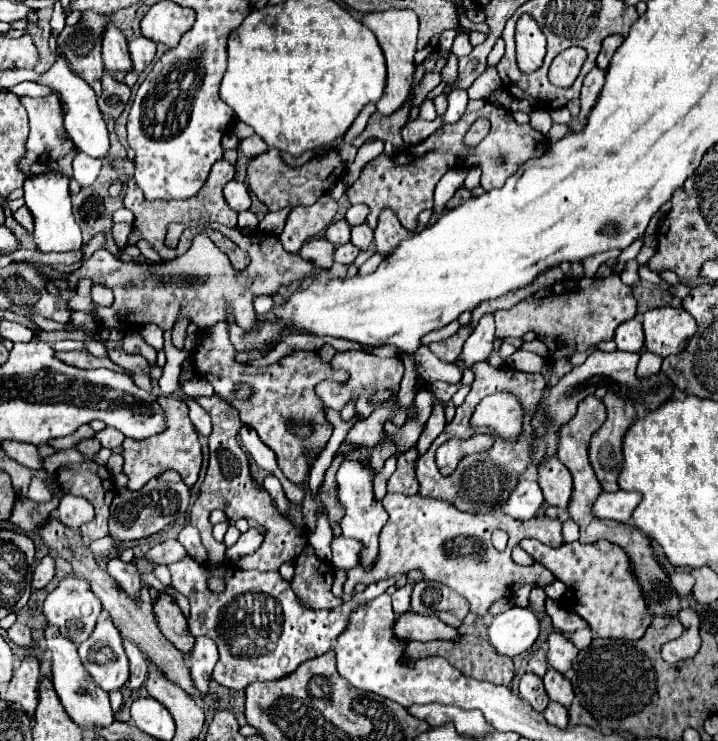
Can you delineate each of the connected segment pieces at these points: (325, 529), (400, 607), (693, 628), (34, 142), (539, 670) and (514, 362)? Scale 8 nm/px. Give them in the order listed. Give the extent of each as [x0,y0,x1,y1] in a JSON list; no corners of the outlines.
[[310,517,334,561],[392,583,412,615],[662,609,700,663],[18,95,80,177],[528,649,548,677],[506,349,546,371]]

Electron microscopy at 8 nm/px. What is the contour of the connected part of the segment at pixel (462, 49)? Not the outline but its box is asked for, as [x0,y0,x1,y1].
[454,27,472,57]

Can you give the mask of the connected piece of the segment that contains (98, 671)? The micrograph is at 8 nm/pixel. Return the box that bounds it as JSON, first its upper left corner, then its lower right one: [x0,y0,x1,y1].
[78,619,128,691]

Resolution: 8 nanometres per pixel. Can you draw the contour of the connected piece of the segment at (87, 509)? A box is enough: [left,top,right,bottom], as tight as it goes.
[56,495,94,531]

